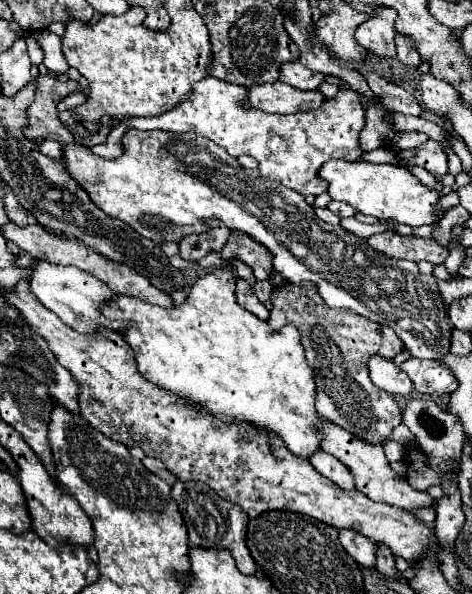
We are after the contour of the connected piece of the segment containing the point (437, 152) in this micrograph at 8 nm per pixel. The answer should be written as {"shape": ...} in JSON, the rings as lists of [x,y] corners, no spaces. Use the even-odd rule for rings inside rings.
{"shape":[[[427,140],[425,144],[421,144],[413,150],[395,150],[395,158],[407,170],[413,166],[421,166],[437,178],[447,174],[447,156],[445,156],[441,144],[435,140]]]}

